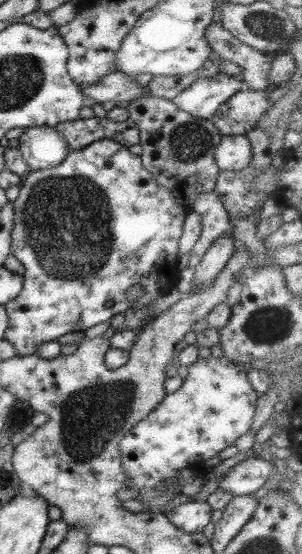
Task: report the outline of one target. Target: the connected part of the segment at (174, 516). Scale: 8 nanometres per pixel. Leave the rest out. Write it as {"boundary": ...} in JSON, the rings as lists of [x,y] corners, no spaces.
{"boundary":[[[194,500],[178,503],[163,517],[169,520],[175,529],[182,530],[185,533],[199,533],[210,522],[211,511],[212,509],[204,500]]]}

